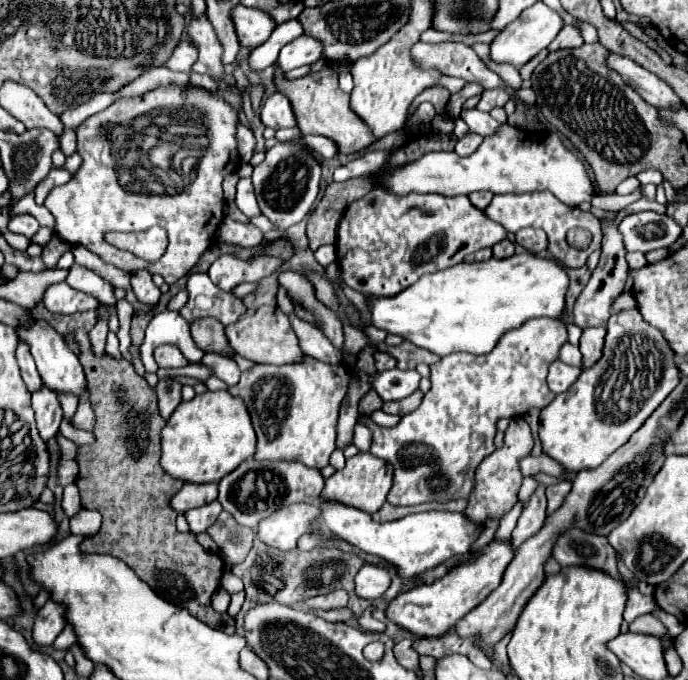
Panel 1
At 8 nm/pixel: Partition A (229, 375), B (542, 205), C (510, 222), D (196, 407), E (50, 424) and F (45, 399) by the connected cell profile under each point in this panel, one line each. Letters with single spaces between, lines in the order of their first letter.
A
B C
D
E F

